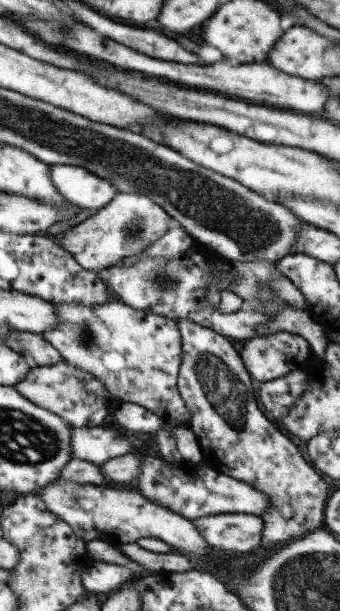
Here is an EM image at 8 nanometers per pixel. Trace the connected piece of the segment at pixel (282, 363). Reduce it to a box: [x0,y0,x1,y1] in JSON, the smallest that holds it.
[237,330,313,383]

